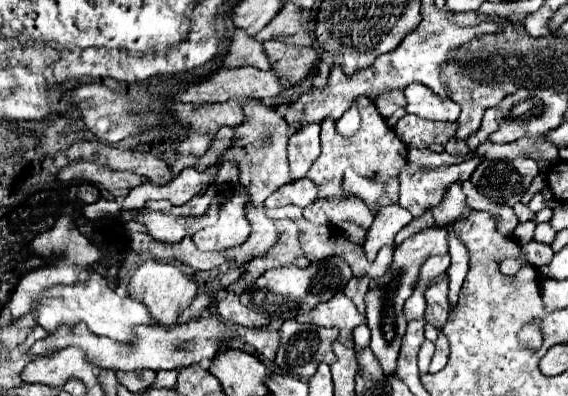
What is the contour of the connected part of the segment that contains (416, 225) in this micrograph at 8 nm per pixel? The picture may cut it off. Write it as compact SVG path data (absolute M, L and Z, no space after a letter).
M425 212L423 216L413 218L411 224L407 224L407 226L395 236L395 244L401 244L403 240L411 238L413 234L417 234L417 232L421 232L421 230L427 230L427 228L433 228L433 226L435 226L435 218L431 216L431 212Z

